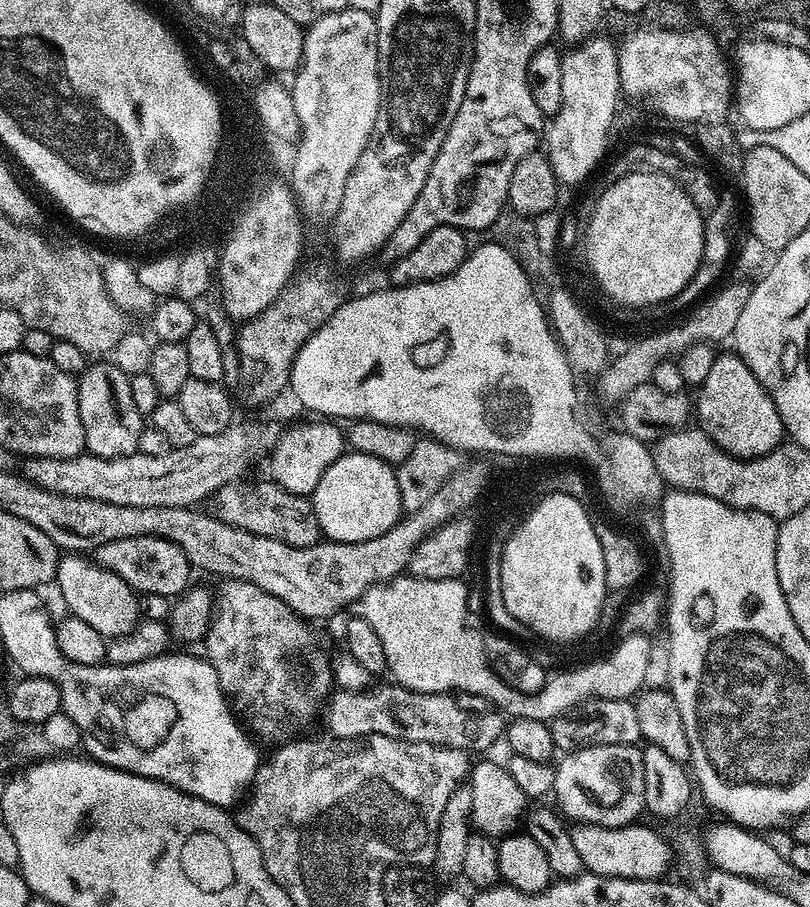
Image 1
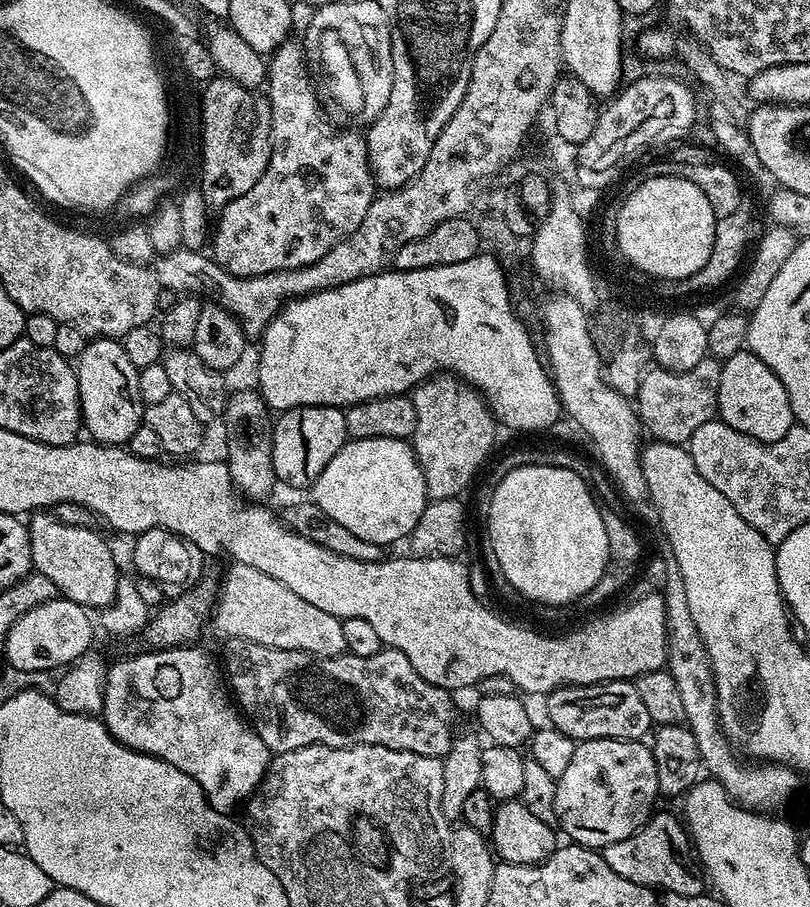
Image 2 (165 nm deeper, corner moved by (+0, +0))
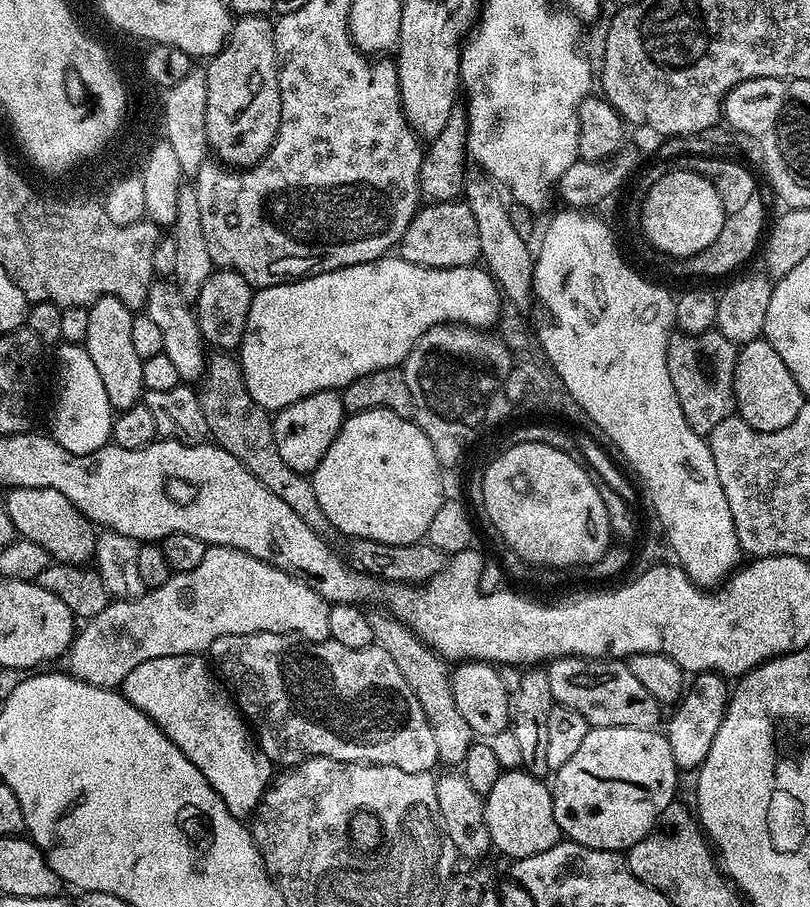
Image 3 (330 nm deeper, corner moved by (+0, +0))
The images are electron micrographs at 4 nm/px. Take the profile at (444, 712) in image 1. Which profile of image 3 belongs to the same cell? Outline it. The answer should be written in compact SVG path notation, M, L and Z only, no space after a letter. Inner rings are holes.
M290 632L234 634L218 638L212 643L210 660L219 679L230 689L235 707L239 708L246 717L261 750L267 754L273 765L295 766L309 756L325 756L331 760L355 760L362 764L385 764L407 772L432 772L437 767L440 755L438 754L438 745L434 742L432 724L426 722L426 714L422 714L422 706L418 706L418 698L414 698L414 690L410 690L410 686L406 686L406 678L402 678L402 674L398 674L398 666L394 666L390 654L386 654L386 650L379 648L375 642L362 650L350 650L350 646L342 646L342 642L334 642L330 638L327 640L305 640L303 636L297 636Z

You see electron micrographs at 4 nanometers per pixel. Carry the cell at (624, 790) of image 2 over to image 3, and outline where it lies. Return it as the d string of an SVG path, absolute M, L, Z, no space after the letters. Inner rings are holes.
M589 727L582 747L566 766L555 769L556 784L552 788L554 818L561 833L574 843L603 852L623 853L646 838L661 823L668 807L677 799L678 769L670 755L670 742L663 731L650 728Z

